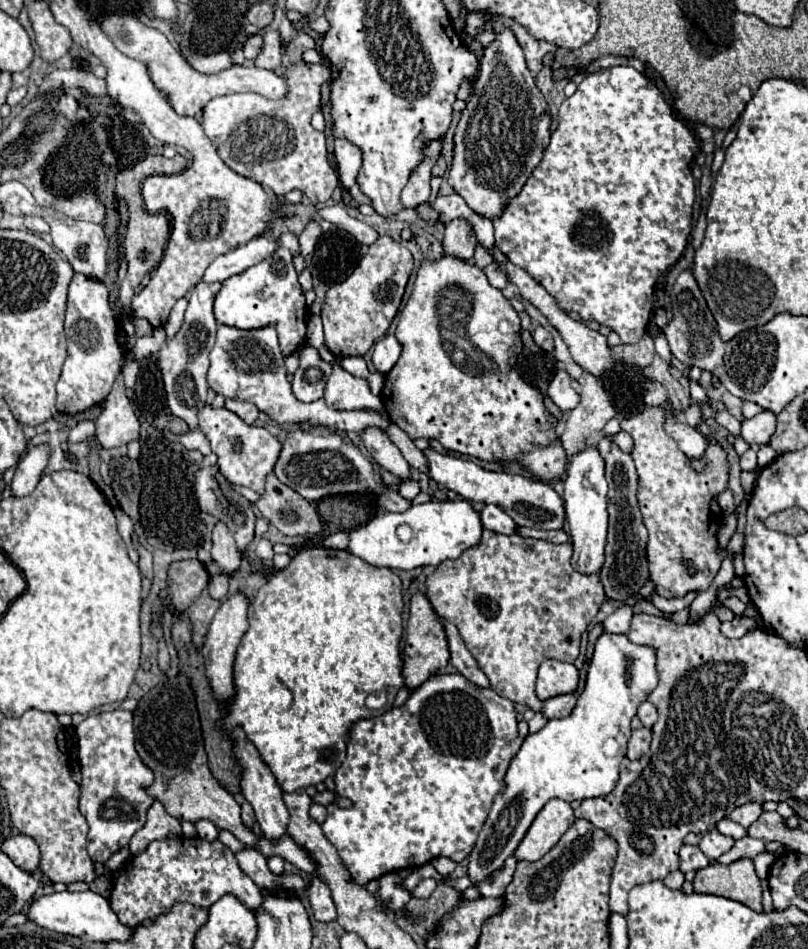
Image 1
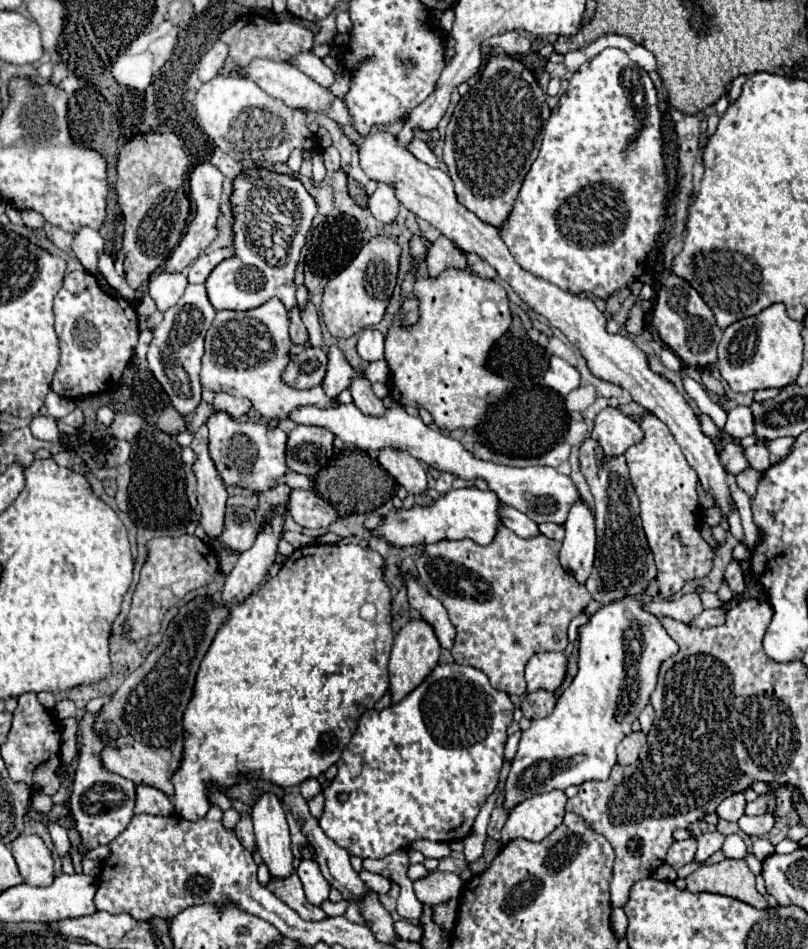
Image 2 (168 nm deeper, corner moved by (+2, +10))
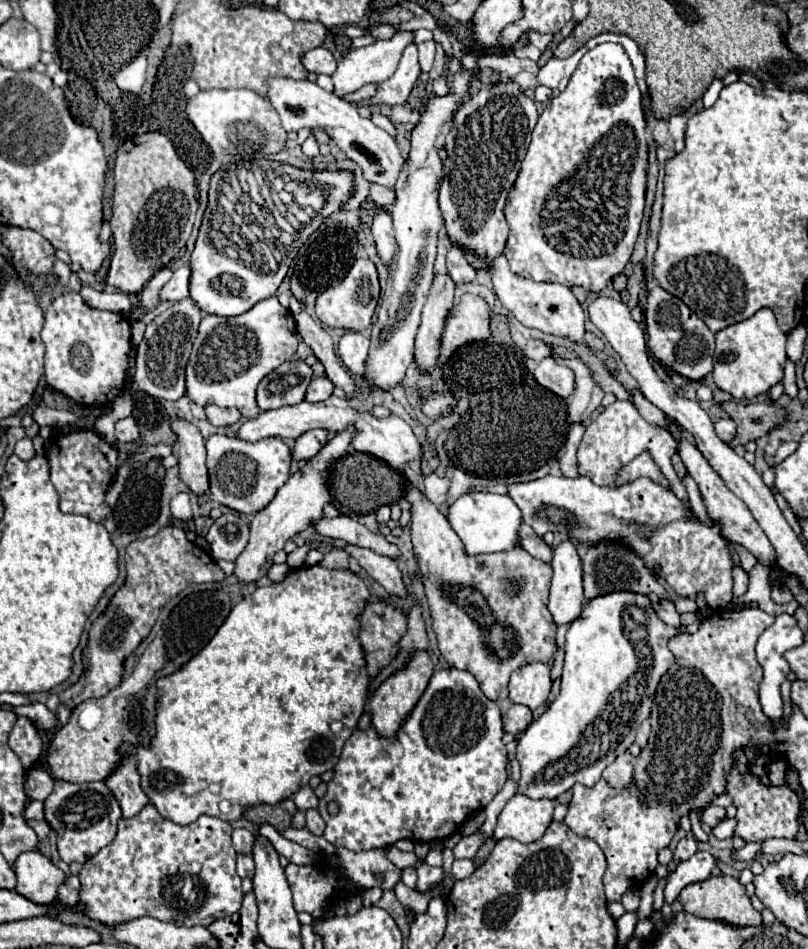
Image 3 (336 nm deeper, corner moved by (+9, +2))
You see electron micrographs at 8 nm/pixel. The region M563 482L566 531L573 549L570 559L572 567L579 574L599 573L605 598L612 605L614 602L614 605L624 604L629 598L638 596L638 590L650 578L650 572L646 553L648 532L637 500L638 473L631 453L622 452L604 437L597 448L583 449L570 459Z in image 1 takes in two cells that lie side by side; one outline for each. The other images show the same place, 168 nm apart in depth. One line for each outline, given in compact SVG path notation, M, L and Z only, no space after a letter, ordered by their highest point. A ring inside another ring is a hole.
M607 438L598 442L598 453L602 456L604 477L608 486L607 513L608 533L605 544L605 559L599 571L603 593L613 605L624 604L626 600L638 596L646 580L650 578L646 546L648 532L644 526L640 505L637 500L638 473L631 453L622 452L618 446L611 445Z
M591 447L575 454L567 463L564 482L564 506L566 531L569 533L573 553L571 565L579 574L599 573L605 559L605 544L608 533L607 490L602 456Z

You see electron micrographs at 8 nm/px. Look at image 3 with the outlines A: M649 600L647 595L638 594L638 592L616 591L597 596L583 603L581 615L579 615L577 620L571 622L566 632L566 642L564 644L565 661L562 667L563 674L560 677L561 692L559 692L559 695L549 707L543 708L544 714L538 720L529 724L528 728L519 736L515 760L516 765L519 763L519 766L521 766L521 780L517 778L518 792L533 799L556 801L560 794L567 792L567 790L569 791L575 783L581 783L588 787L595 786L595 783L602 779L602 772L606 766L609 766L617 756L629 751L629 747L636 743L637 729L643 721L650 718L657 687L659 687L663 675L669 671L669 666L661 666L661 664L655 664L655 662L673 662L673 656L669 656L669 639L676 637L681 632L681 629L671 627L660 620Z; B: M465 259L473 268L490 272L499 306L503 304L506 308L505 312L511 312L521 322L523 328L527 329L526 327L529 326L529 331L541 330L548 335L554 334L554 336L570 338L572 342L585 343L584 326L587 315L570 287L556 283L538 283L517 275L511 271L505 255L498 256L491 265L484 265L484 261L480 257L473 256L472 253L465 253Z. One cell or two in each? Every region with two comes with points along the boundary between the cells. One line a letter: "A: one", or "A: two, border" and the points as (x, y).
A: one
B: one

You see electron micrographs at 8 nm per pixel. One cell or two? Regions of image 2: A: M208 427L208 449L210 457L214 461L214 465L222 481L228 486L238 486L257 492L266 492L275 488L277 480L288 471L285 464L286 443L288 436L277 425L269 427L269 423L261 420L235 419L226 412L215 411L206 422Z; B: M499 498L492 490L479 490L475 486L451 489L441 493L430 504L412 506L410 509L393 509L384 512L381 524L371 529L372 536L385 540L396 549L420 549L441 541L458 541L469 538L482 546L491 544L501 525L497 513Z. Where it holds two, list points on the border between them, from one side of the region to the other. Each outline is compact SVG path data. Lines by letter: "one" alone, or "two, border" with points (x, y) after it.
A: one
B: one

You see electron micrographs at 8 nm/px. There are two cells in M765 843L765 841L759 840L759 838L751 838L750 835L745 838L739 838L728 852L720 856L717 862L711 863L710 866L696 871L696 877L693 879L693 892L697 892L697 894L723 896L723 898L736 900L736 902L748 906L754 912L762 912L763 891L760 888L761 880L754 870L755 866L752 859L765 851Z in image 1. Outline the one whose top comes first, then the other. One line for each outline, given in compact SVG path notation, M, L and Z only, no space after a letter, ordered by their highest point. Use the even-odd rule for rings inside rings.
M750 835L745 838L739 838L728 852L720 856L717 862L733 864L737 860L742 860L742 858L753 859L765 851L765 843L765 841L759 840L759 838L751 838Z
M742 858L733 864L711 863L696 871L693 892L713 894L736 900L754 912L762 912L762 888L752 859Z

